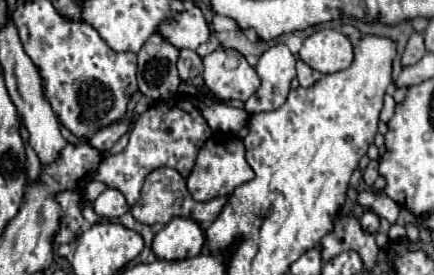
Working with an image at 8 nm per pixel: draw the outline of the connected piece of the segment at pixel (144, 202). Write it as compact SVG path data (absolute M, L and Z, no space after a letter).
M157 168L153 170L147 178L145 184L141 188L141 196L137 200L137 204L131 208L131 214L137 222L153 226L153 224L167 224L171 218L175 216L185 216L185 218L193 218L203 226L209 226L217 220L217 216L221 214L221 210L227 206L229 196L219 196L213 198L209 202L197 202L193 200L193 196L187 190L185 178L175 170L175 168Z

